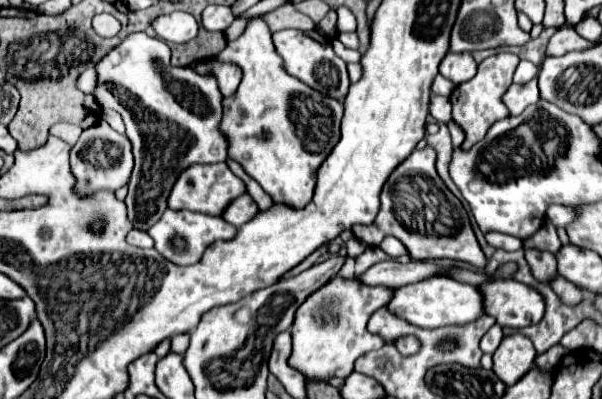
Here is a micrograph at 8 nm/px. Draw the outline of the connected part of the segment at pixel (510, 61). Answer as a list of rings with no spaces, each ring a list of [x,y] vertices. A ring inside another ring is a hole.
[[[513,53],[491,55],[489,59],[479,63],[479,71],[471,81],[457,85],[453,89],[453,93],[449,97],[451,105],[453,105],[453,121],[465,133],[465,141],[463,141],[461,149],[469,151],[475,143],[479,143],[487,135],[487,131],[491,129],[493,123],[509,117],[509,109],[503,103],[503,95],[509,89],[509,85],[513,83],[513,73],[515,73],[517,63],[519,63],[519,57]]]

